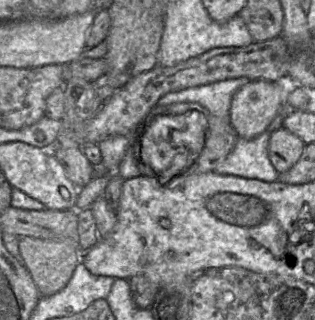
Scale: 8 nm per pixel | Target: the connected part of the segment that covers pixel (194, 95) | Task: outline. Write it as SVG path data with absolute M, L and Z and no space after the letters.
M238 77L170 92L162 96L156 105L193 102L200 104L215 116L229 119L234 94L249 81L248 78Z

